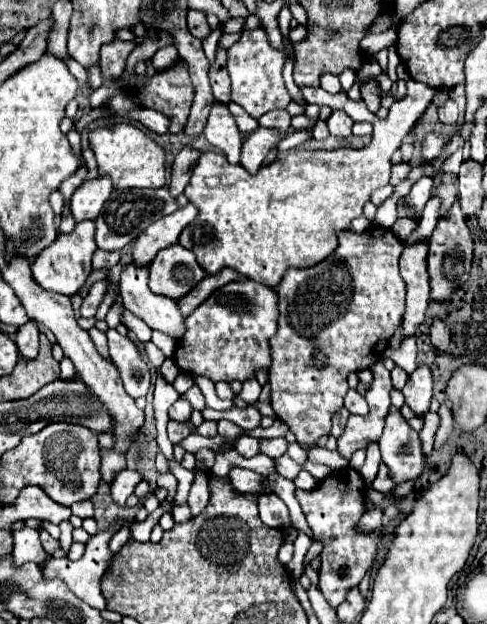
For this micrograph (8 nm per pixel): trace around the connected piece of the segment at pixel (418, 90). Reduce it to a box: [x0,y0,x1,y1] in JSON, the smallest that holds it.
[179,80,437,288]

